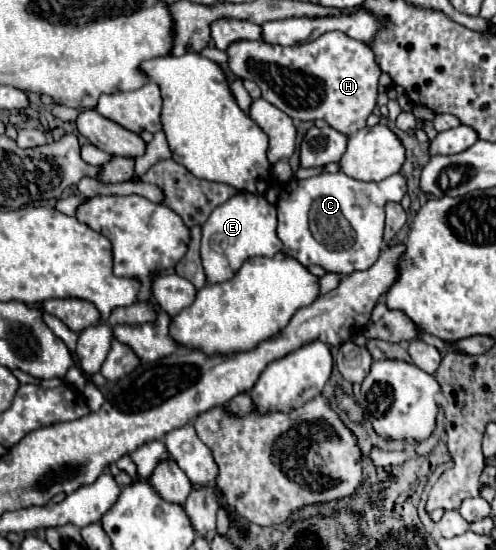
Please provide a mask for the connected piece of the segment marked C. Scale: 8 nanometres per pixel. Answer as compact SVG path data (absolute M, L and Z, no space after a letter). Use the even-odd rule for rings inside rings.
M344 172L296 180L292 178L282 186L276 208L278 208L278 228L276 234L282 240L282 252L296 258L304 266L320 264L328 272L352 274L356 270L370 268L384 245L384 206L388 200L402 200L406 194L406 178L394 174L382 182L360 182ZM356 194L368 194L370 204L358 206Z

